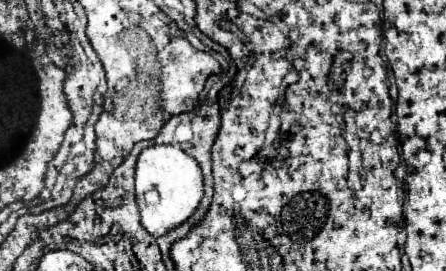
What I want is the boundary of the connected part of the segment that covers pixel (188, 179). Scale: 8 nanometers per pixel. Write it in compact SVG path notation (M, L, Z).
M152 145L140 153L136 163L136 199L142 225L150 235L160 237L166 231L182 225L198 209L202 197L204 175L194 157L176 145Z

